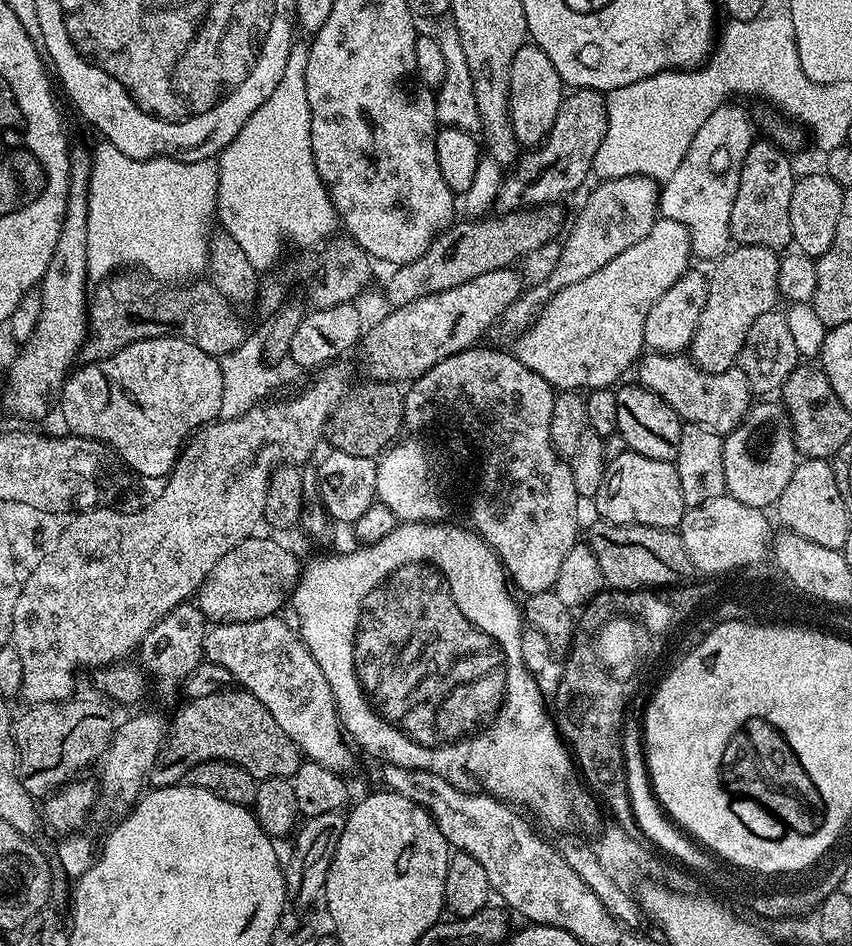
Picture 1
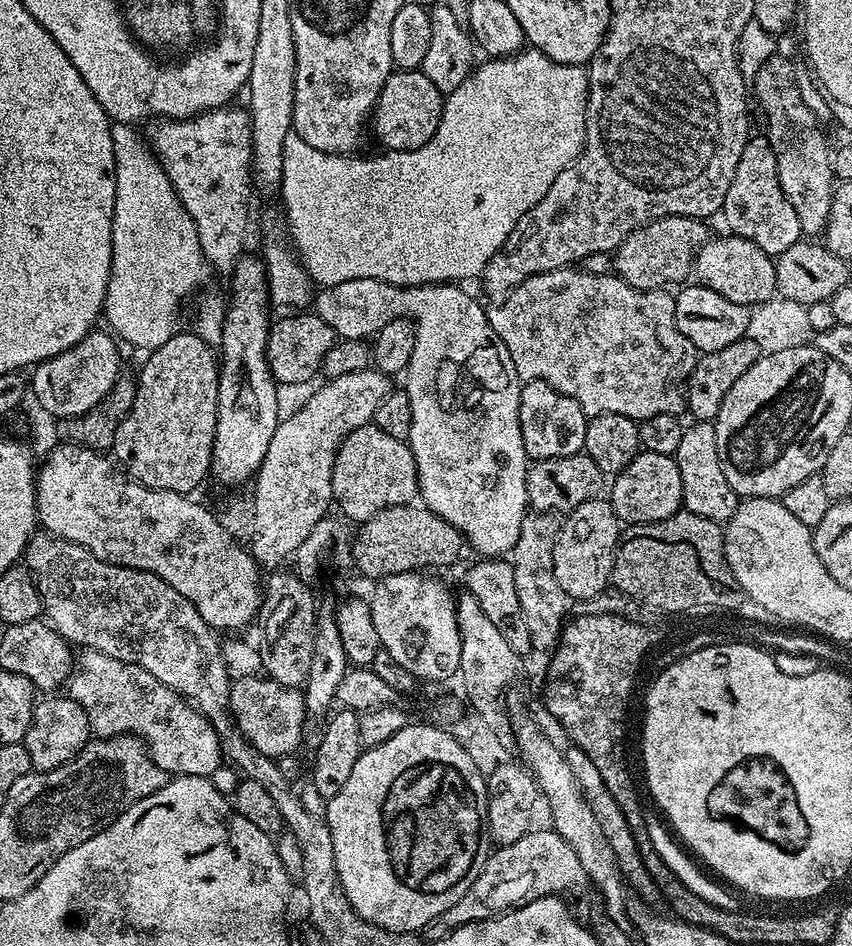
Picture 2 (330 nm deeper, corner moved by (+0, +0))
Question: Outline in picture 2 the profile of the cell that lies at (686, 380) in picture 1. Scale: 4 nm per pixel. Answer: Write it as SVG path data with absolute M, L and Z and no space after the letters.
M569 266L526 278L526 282L522 282L497 304L500 304L497 308L489 307L487 309L488 321L490 326L494 326L494 334L498 334L498 338L502 338L506 350L510 350L510 358L514 361L514 370L518 370L518 378L522 382L541 380L554 386L554 390L574 398L574 402L578 402L578 406L582 406L582 410L590 418L609 412L610 414L622 414L626 418L639 422L646 418L654 418L654 414L663 412L676 414L685 407L684 389L688 375L692 373L696 365L698 353L694 342L690 342L690 338L686 338L686 334L682 334L682 330L678 330L678 322L674 318L676 298L671 291L635 288L615 274L599 276L583 271L579 267Z

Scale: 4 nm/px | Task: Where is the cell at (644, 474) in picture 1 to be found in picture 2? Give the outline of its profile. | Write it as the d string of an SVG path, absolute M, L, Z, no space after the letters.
M641 450L621 472L615 473L613 480L616 481L610 484L612 513L625 525L658 522L681 511L684 503L682 474L678 474L675 456Z

